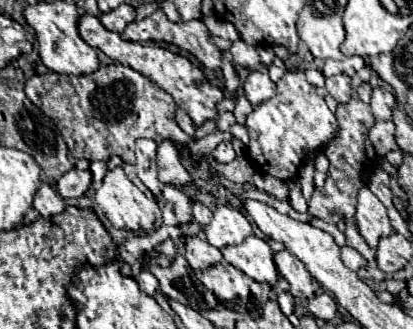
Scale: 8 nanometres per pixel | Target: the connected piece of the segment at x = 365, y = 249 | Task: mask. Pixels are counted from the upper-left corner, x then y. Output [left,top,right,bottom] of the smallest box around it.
[309,91,377,265]

